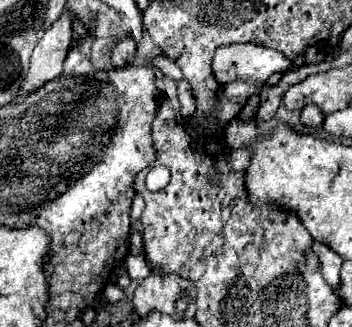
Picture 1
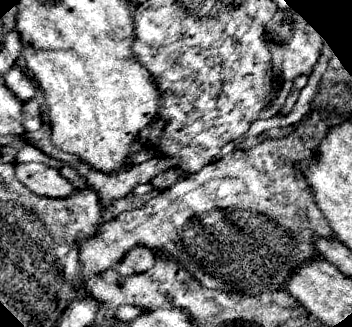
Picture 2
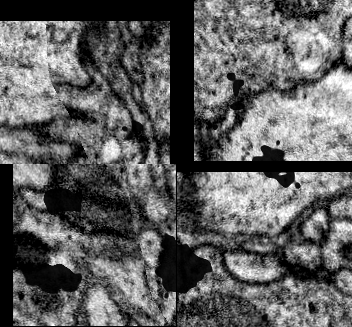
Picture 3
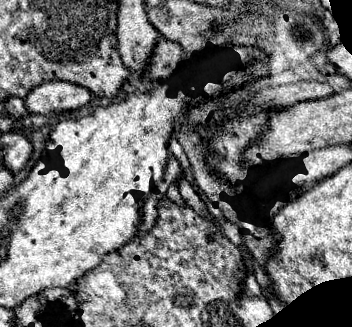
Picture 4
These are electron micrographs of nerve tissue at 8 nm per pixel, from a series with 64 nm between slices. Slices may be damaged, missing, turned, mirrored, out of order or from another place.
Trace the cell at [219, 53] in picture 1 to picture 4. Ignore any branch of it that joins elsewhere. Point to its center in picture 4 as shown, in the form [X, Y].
[53, 94]

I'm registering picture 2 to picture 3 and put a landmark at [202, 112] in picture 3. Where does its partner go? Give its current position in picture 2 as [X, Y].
[190, 138]

